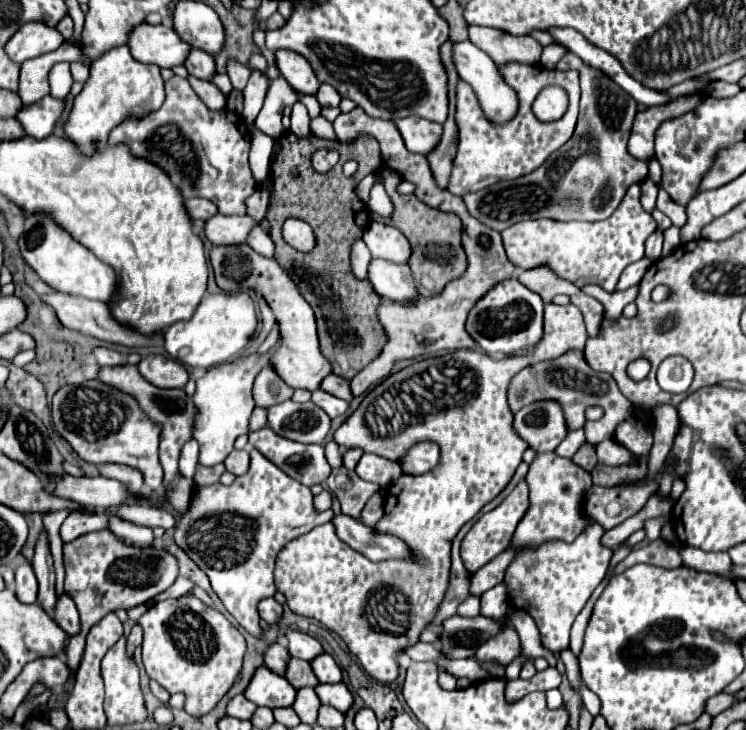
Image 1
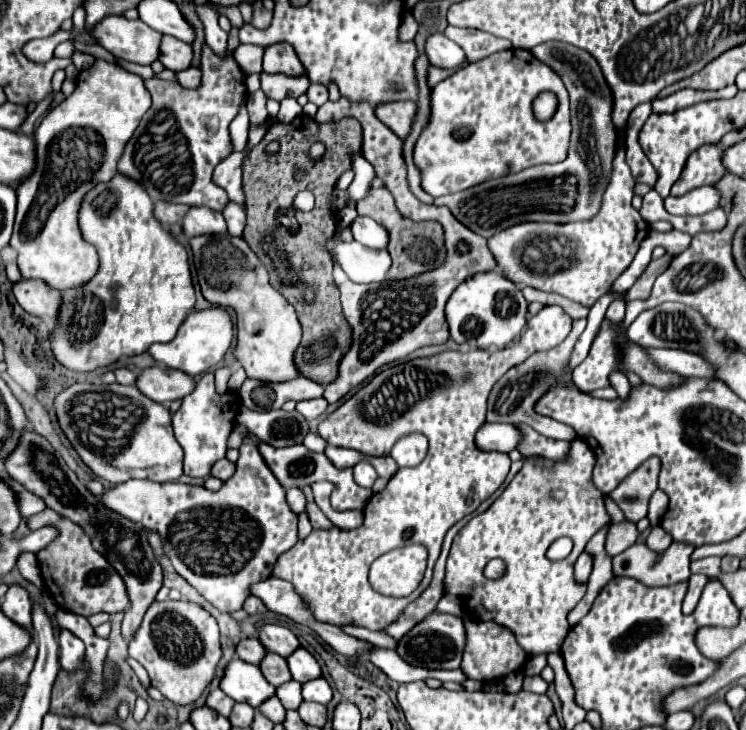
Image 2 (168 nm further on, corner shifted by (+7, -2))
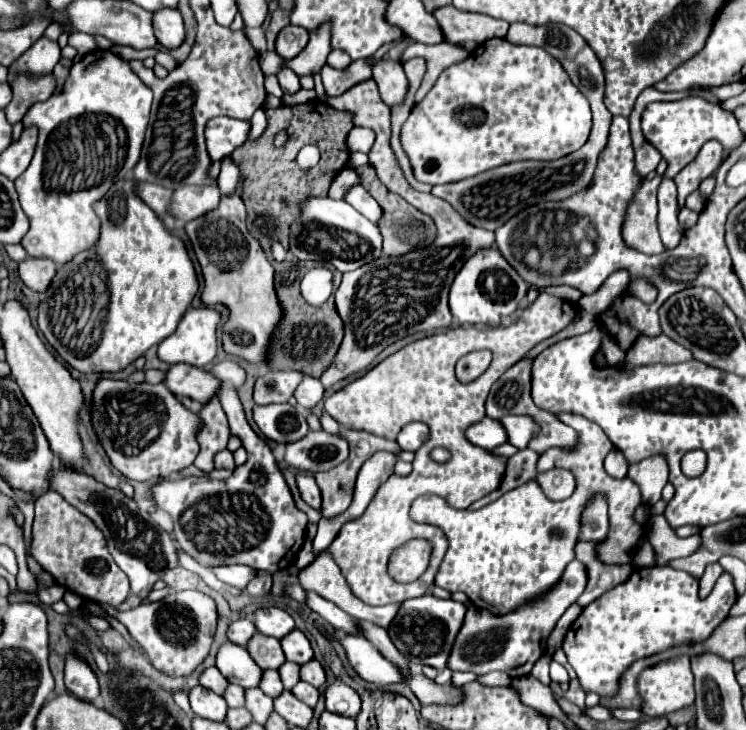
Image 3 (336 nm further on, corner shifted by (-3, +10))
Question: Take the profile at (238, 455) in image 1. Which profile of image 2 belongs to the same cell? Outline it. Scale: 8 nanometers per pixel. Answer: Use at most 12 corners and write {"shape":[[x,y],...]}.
{"shape":[[227,458],[217,460],[211,476],[229,480],[235,474],[235,464]]}

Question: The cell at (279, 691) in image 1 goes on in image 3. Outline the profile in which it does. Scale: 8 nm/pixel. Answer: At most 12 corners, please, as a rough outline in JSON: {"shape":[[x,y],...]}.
{"shape":[[221,644],[215,666],[231,684],[259,686],[261,668],[243,646]]}

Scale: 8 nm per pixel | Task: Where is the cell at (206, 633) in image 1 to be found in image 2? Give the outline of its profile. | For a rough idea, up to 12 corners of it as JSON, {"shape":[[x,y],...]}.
{"shape":[[153,602],[129,656],[177,706],[221,660],[217,620]]}

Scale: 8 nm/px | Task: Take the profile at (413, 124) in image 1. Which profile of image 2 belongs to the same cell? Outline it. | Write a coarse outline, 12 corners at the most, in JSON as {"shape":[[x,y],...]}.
{"shape":[[389,102],[375,114],[401,140],[411,132],[417,104]]}

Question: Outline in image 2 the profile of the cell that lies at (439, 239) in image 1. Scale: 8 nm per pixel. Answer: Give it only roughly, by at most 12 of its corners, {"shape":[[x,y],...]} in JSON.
{"shape":[[389,190],[357,202],[359,216],[387,228],[393,268],[407,280],[439,268],[439,222],[403,216]]}

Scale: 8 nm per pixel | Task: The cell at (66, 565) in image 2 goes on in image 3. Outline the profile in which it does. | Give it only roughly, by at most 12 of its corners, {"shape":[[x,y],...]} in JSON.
{"shape":[[57,492],[35,500],[29,554],[83,600],[129,580],[105,536]]}

